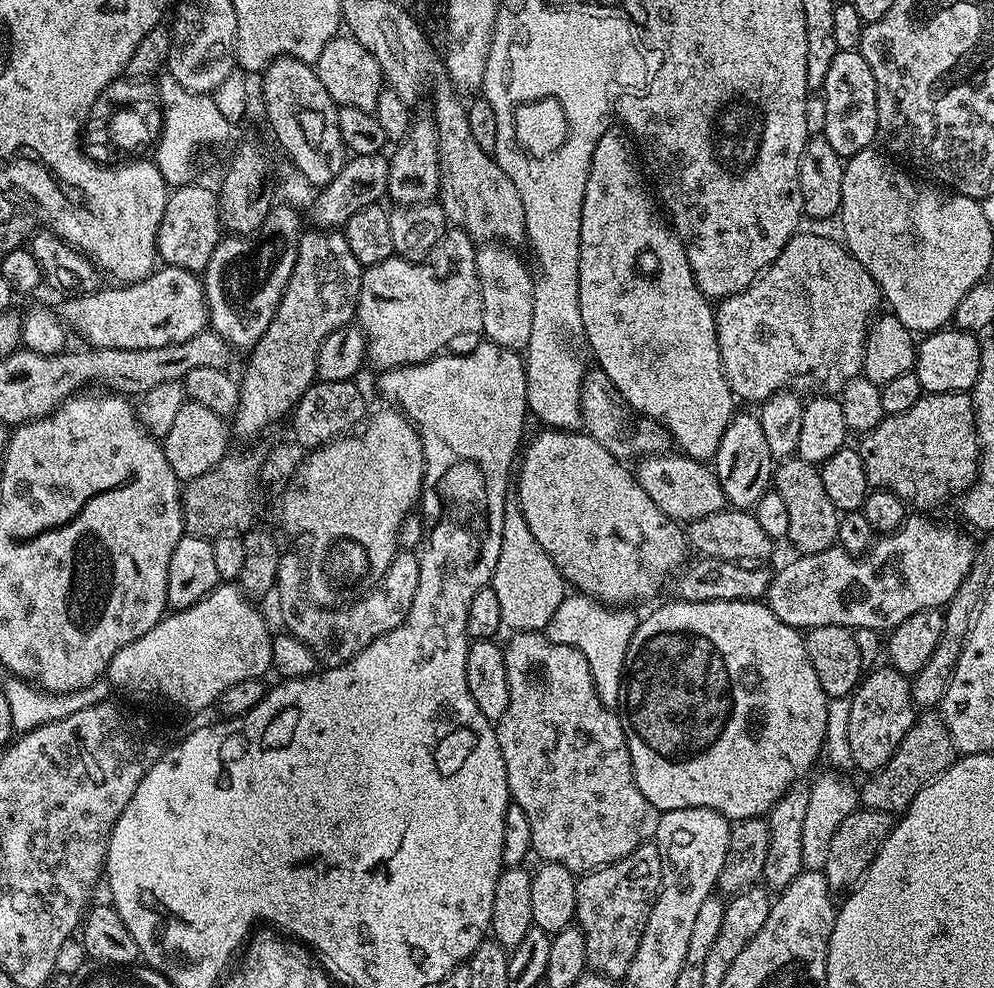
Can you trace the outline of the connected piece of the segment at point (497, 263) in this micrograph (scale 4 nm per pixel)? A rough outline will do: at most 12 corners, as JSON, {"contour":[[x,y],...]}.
{"contour":[[500,242],[481,243],[476,269],[483,335],[524,350],[534,276]]}

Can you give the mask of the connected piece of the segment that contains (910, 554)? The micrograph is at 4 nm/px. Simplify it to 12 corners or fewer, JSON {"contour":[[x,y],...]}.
{"contour":[[912,514],[851,556],[797,555],[786,626],[891,630],[943,609],[977,541]]}

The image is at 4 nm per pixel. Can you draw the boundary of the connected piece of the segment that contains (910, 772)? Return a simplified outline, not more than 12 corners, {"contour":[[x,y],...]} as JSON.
{"contour":[[936,710],[859,789],[860,803],[902,814],[958,758]]}

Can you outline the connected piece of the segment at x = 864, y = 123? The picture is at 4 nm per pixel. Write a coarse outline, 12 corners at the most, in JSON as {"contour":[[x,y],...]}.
{"contour":[[858,50],[826,73],[823,136],[841,158],[878,136],[874,70]]}

